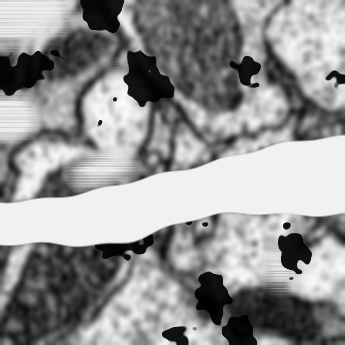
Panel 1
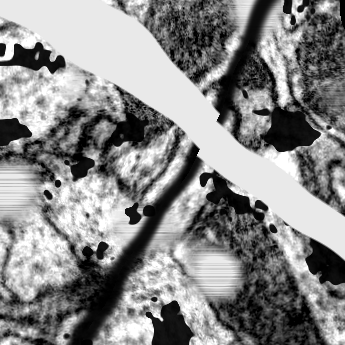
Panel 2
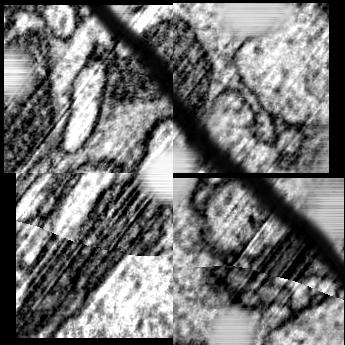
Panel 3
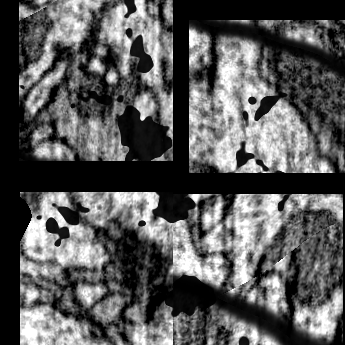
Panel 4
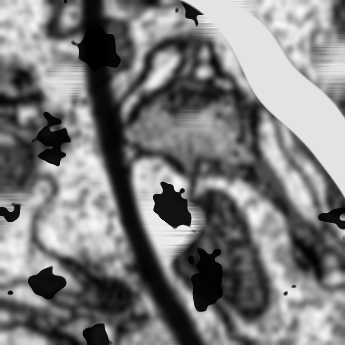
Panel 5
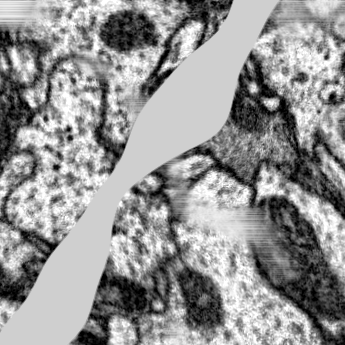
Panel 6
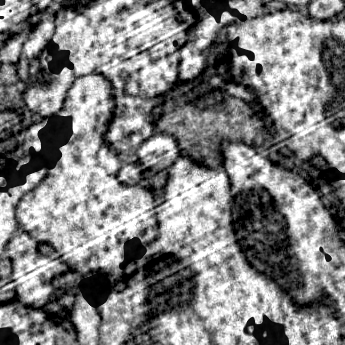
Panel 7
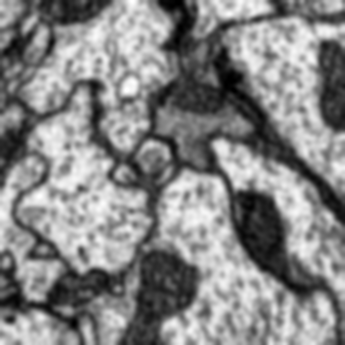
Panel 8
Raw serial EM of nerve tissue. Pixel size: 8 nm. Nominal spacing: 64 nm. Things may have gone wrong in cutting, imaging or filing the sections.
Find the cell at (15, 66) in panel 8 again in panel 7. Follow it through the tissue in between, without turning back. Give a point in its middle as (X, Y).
(7, 74)

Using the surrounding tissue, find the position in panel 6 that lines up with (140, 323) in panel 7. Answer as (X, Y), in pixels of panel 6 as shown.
(173, 343)

